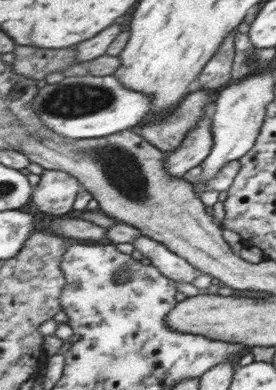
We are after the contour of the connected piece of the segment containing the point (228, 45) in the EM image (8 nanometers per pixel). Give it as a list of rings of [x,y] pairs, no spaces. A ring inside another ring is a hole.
[[[228,33],[217,46],[215,53],[203,64],[199,77],[195,79],[198,88],[211,91],[221,85],[225,86],[231,73],[234,56],[234,35]]]

